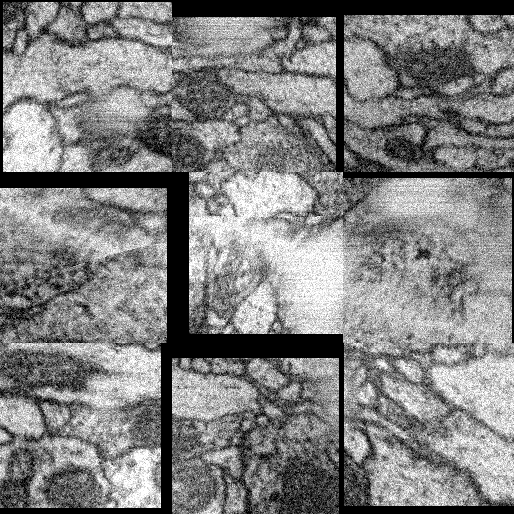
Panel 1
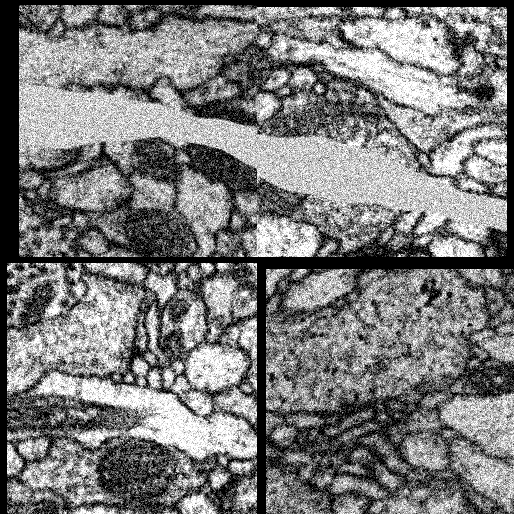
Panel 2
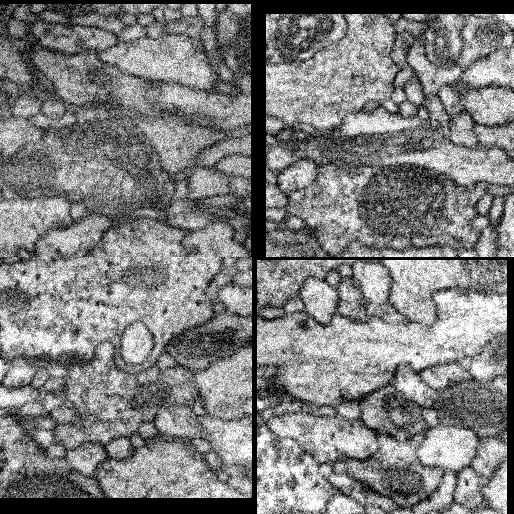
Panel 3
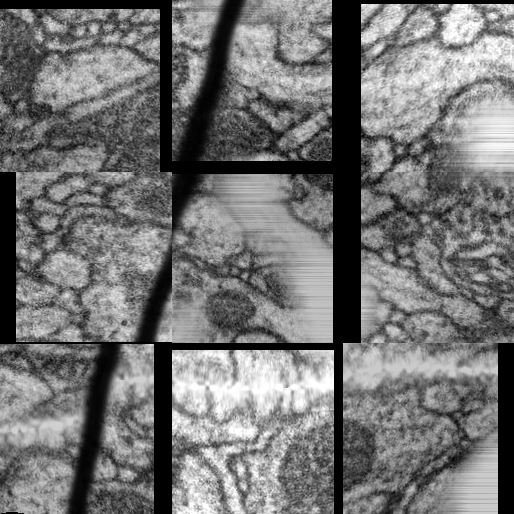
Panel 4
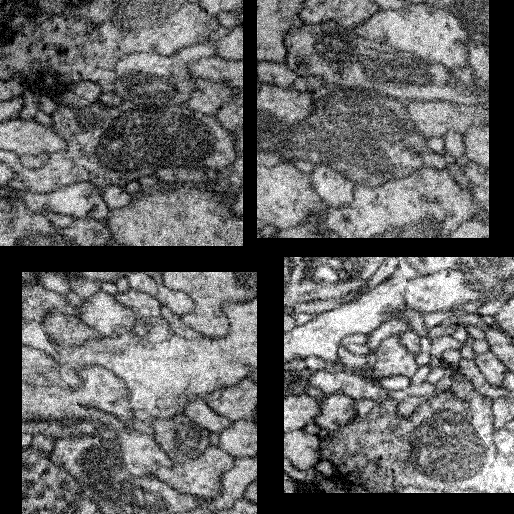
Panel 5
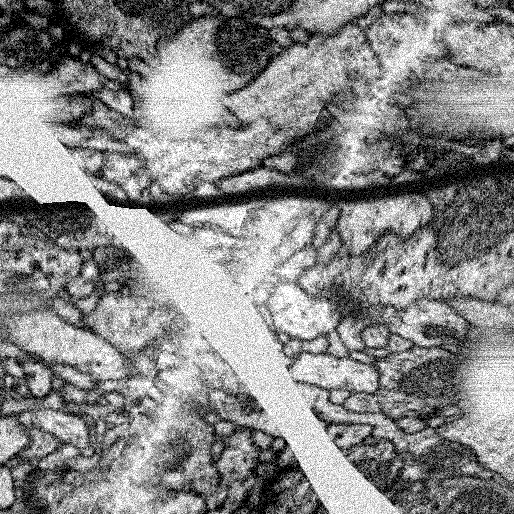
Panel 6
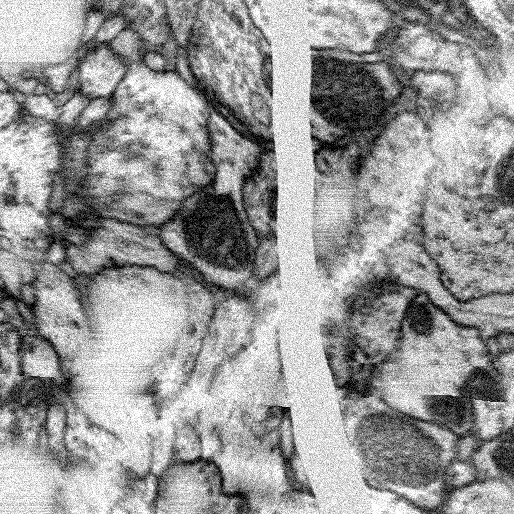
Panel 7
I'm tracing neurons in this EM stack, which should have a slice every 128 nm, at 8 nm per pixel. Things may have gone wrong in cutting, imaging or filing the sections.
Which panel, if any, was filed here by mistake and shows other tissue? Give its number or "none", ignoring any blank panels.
7

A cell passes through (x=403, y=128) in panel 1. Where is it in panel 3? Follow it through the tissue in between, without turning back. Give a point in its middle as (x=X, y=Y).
(x=177, y=145)

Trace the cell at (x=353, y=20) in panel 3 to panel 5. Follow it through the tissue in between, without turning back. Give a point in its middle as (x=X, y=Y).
(x=393, y=359)

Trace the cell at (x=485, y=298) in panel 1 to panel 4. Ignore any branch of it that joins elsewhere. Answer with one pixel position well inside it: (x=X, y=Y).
(x=38, y=322)

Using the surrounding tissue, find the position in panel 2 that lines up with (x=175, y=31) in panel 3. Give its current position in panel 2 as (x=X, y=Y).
(x=433, y=16)

